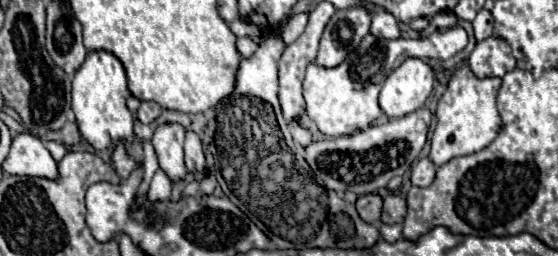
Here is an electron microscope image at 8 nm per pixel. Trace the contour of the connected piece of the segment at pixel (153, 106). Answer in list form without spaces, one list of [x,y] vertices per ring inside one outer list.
[[[142,102],[136,116],[140,118],[142,124],[150,124],[150,122],[154,122],[160,116],[160,112],[162,112],[160,104],[156,104],[156,102]]]

